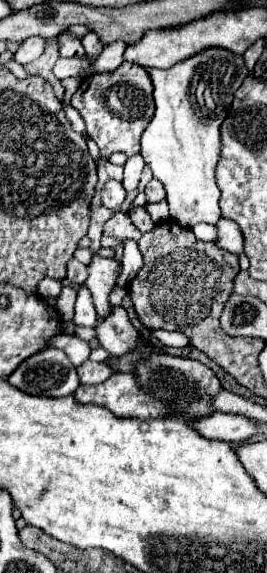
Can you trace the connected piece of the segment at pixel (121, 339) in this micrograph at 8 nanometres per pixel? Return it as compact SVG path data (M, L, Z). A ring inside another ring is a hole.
M111 306L107 318L97 318L95 334L99 346L105 348L111 356L131 352L137 342L137 330L129 322L129 316L123 306Z

